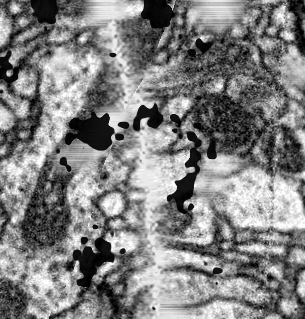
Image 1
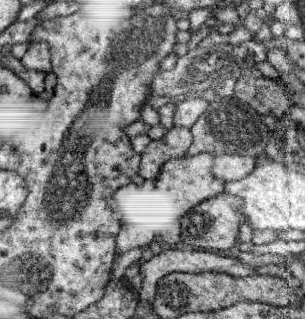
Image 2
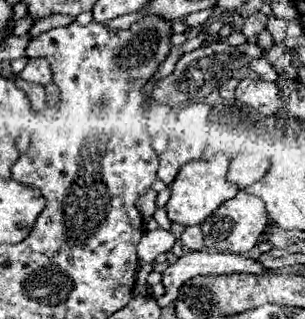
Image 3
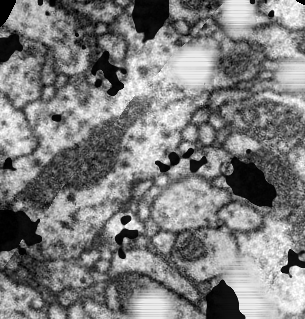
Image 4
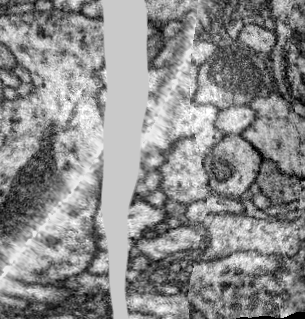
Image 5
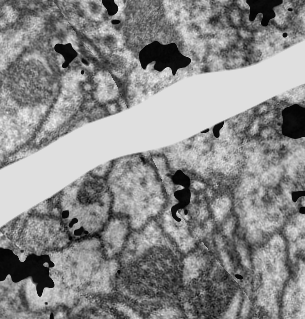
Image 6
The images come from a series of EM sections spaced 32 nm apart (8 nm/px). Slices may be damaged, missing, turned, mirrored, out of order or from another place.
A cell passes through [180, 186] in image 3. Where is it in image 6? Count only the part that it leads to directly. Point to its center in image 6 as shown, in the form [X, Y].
[136, 189]

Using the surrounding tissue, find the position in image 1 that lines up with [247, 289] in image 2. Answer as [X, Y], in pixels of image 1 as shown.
[224, 287]

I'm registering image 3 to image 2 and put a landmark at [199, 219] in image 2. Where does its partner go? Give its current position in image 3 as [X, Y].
[219, 223]

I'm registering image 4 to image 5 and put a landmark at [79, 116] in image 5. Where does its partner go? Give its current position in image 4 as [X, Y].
[166, 115]

